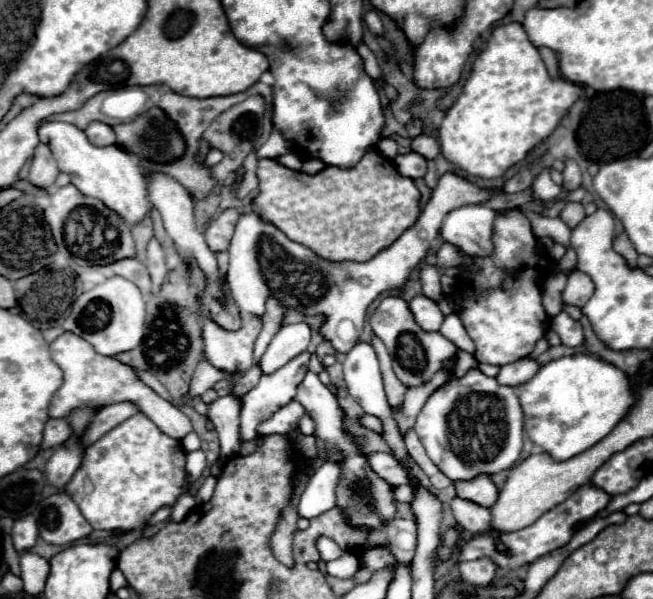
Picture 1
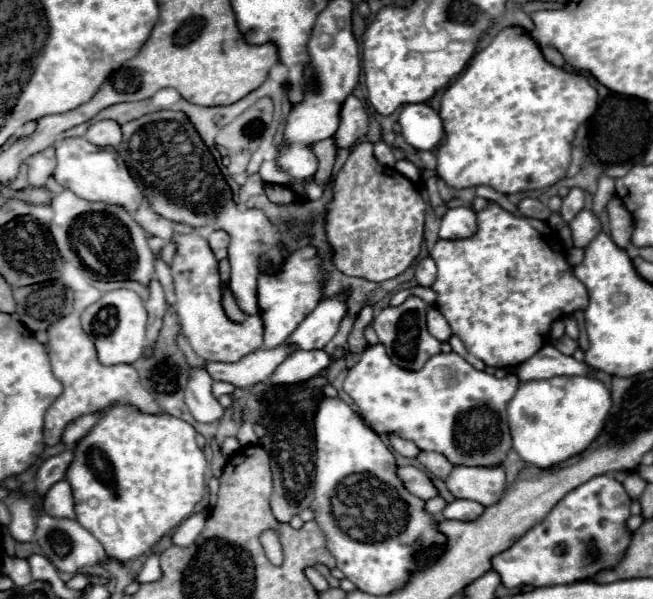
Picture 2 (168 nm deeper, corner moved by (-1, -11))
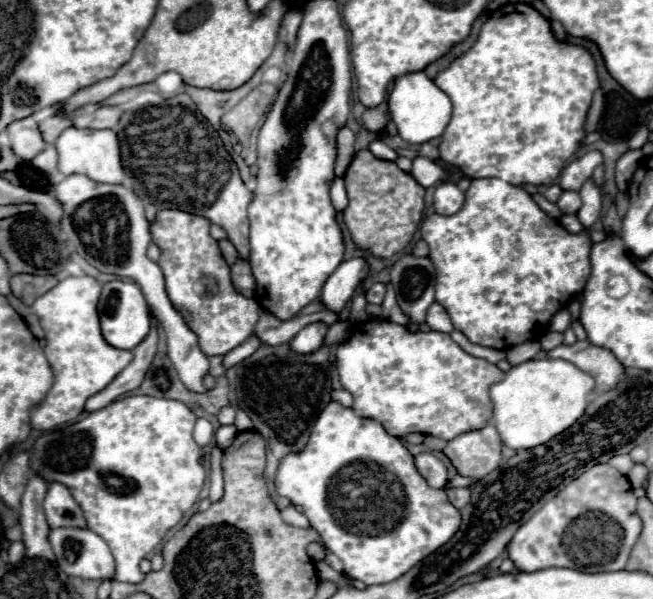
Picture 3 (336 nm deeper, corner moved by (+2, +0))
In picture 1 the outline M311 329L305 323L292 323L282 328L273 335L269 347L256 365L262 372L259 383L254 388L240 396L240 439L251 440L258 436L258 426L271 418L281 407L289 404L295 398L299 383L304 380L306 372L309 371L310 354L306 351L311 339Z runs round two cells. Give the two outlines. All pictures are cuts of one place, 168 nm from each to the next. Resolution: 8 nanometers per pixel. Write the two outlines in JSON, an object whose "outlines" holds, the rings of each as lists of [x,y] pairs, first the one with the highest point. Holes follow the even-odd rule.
{"outlines":[[[[292,323],[282,328],[273,335],[269,347],[256,365],[262,375],[269,375],[299,356],[299,353],[306,352],[311,339],[311,329],[305,323]]],[[[307,351],[299,353],[299,356],[284,364],[283,367],[276,369],[275,372],[269,375],[262,375],[259,383],[254,388],[240,396],[242,405],[240,413],[240,439],[242,441],[256,438],[258,436],[258,426],[295,398],[299,383],[304,380],[306,372],[309,371],[309,361],[310,354]]]]}

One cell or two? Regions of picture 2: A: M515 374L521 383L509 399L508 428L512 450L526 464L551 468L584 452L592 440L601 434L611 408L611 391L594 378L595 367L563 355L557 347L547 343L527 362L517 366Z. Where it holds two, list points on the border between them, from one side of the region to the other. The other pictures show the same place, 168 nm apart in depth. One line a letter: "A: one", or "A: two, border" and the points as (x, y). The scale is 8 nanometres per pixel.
A: two, border (593, 378), (587, 375), (574, 374), (523, 380), (521, 382)

